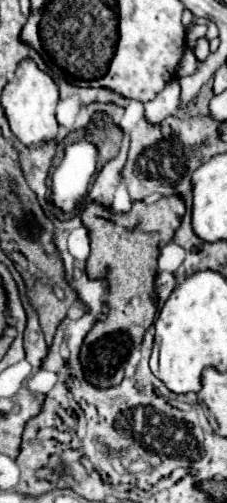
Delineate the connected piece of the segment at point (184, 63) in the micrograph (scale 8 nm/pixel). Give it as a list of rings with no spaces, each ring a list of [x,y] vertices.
[[[186,45],[186,49],[184,49],[184,55],[182,55],[180,63],[178,63],[178,77],[186,77],[186,75],[192,75],[192,73],[196,73],[200,65],[202,65],[202,61],[198,61],[198,59],[196,59],[196,55],[194,55],[194,49],[192,49],[190,45]]]

